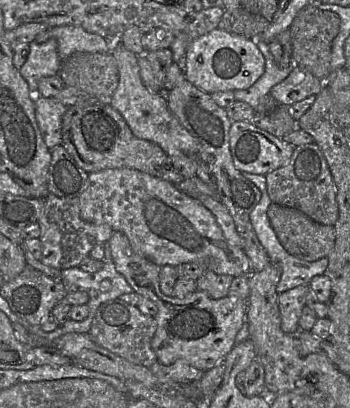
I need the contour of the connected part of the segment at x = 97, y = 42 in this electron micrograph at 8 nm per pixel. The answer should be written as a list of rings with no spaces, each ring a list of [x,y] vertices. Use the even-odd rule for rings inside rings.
[[[54,26],[39,33],[35,41],[43,43],[50,38],[57,41],[57,52],[61,60],[76,52],[107,53],[110,52],[109,41],[104,37],[87,32],[79,26]]]

